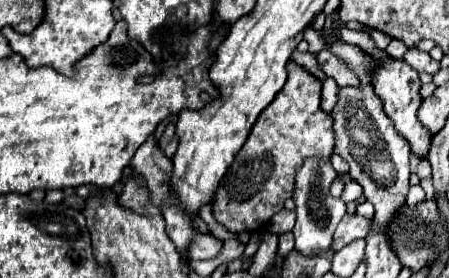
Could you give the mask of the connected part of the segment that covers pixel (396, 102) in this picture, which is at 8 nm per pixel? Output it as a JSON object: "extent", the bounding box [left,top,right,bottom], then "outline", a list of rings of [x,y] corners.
{"extent":[373,59,433,159],"outline":[[[401,59],[399,61],[389,61],[389,63],[379,63],[379,67],[377,67],[375,75],[373,75],[373,85],[375,85],[375,91],[379,93],[379,97],[383,97],[383,105],[387,109],[387,115],[391,117],[395,129],[399,131],[401,137],[405,137],[409,141],[411,153],[417,159],[425,159],[429,155],[433,135],[417,119],[419,107],[423,103],[423,97],[419,93],[421,91],[419,73],[415,69],[411,69],[411,65],[407,65]]]}

